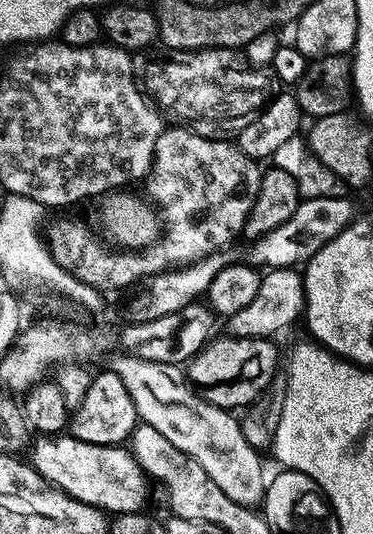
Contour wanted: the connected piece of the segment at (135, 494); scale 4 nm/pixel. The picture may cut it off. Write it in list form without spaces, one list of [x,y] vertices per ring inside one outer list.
[[[41,435],[32,442],[32,449],[31,464],[37,474],[67,495],[109,515],[140,513],[146,508],[151,481],[128,448],[83,443],[71,435]]]

